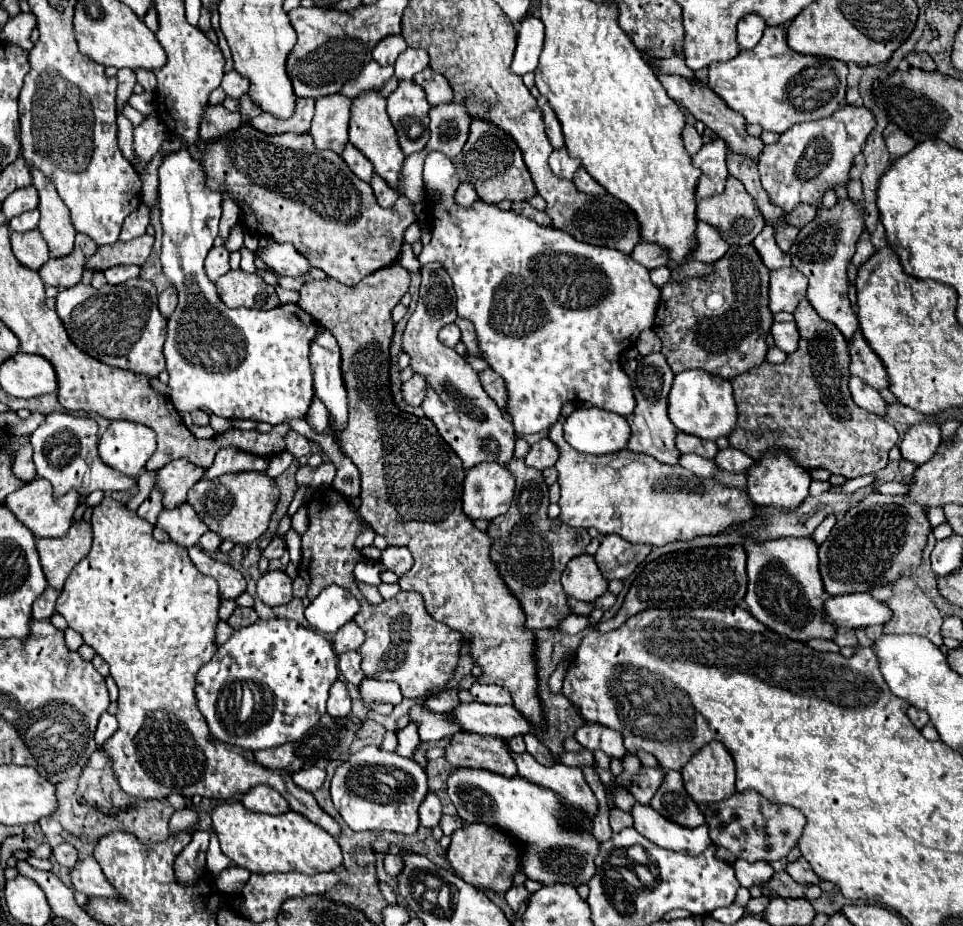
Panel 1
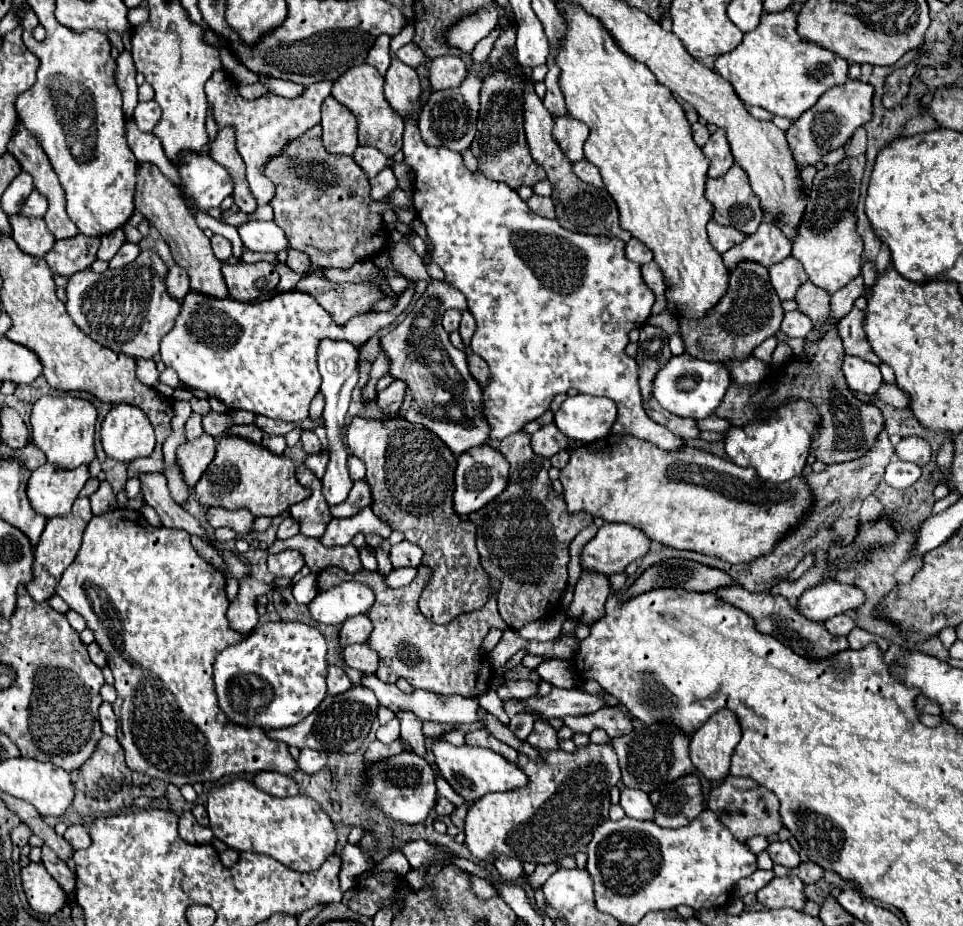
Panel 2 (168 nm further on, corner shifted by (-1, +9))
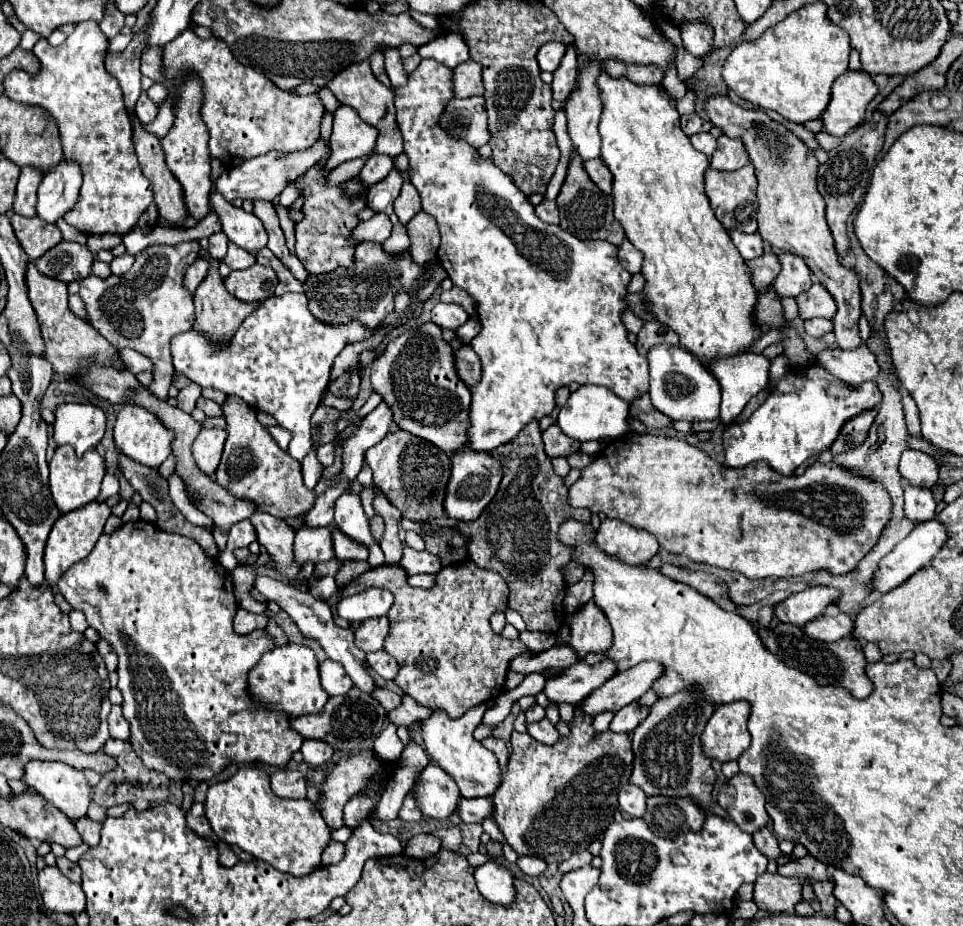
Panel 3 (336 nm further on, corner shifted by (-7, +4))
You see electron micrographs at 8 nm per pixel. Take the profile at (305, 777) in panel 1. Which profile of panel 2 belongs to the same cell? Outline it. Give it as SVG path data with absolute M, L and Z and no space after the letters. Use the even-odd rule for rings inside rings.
M301 750L301 756L297 760L299 770L307 772L307 774L317 774L325 764L327 764L327 754L319 752L319 750Z

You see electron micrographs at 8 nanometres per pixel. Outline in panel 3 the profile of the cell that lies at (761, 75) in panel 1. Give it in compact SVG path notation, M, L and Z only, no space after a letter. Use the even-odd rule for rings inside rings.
M815 1L789 13L757 41L743 41L725 61L723 77L741 99L805 123L821 117L831 99L833 81L849 67L849 35L827 19L827 5Z

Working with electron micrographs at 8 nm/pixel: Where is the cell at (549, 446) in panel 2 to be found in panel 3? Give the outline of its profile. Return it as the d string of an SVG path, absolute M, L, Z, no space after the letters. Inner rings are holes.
M551 425L547 431L543 431L543 443L545 443L545 453L555 459L555 457L567 457L575 451L579 451L581 441L567 437L557 425Z

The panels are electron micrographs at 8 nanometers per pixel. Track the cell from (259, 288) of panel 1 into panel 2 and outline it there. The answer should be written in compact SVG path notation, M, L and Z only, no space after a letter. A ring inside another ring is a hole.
M257 262L257 264L223 264L221 266L225 284L229 288L229 296L239 302L257 300L261 296L269 296L275 292L279 284L279 274L273 264Z

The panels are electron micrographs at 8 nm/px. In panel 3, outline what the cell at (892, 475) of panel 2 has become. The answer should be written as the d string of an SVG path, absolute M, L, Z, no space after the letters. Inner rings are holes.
M905 487L905 517L915 523L925 523L935 517L935 499L929 489Z

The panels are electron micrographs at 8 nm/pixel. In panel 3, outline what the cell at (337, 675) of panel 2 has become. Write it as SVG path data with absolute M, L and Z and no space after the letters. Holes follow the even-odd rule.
M325 659L325 661L319 665L319 675L321 675L321 685L323 685L323 689L325 689L329 695L347 693L347 691L353 687L351 677L345 673L343 665L339 665L339 663L333 661L333 659Z

